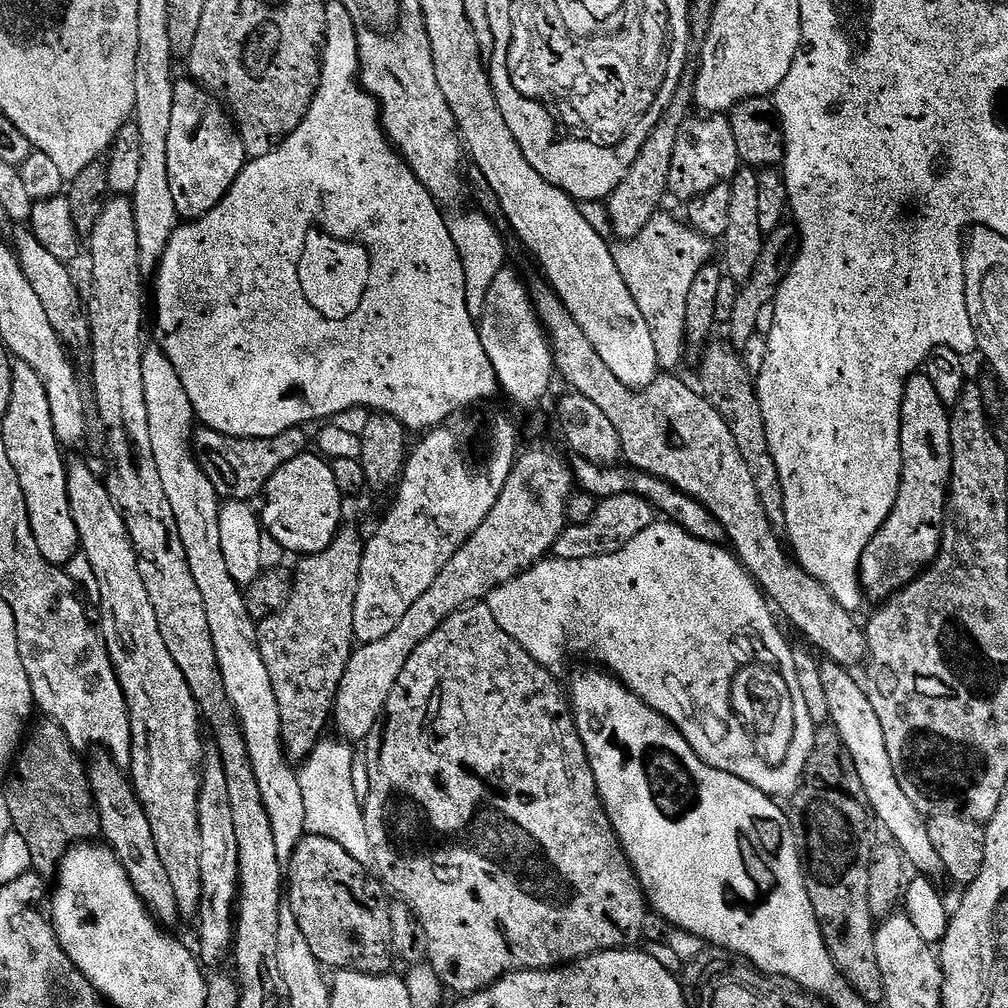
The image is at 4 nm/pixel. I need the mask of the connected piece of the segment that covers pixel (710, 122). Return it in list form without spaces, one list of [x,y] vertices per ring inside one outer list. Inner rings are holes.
[[[704,114],[699,118],[701,120],[685,120],[674,141],[668,190],[682,202],[689,202],[698,195],[706,194],[719,184],[729,183],[733,174],[742,166],[737,142],[734,142],[731,119],[724,114]]]

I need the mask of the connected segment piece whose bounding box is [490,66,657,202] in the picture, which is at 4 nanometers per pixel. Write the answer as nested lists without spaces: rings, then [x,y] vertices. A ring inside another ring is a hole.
[[[507,66],[492,68],[490,75],[494,94],[498,98],[498,110],[502,110],[502,118],[506,118],[506,126],[510,126],[510,134],[522,146],[522,154],[526,154],[526,162],[546,178],[556,188],[577,202],[604,202],[608,196],[626,178],[626,170],[638,158],[638,150],[646,143],[648,136],[654,130],[657,122],[655,115],[644,116],[630,128],[630,134],[614,150],[606,150],[601,144],[560,140],[561,129],[551,112],[536,100],[526,98],[514,86]]]

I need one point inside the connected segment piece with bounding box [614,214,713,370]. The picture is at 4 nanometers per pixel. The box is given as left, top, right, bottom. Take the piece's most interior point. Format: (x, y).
(659, 264)

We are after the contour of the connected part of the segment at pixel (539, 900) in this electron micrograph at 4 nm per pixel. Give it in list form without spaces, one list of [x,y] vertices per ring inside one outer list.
[[[487,603],[469,604],[462,611],[456,612],[450,618],[446,618],[446,622],[442,622],[442,626],[438,626],[438,630],[434,630],[434,634],[430,634],[430,638],[426,638],[426,642],[418,645],[414,650],[414,654],[410,654],[410,662],[406,662],[402,674],[398,674],[398,682],[394,682],[394,690],[384,707],[382,727],[378,732],[380,744],[367,749],[370,794],[367,795],[362,805],[366,833],[370,840],[370,849],[373,850],[372,864],[374,865],[375,875],[382,881],[385,889],[391,890],[393,893],[396,891],[400,895],[397,897],[403,903],[411,906],[413,912],[416,913],[416,917],[422,922],[428,939],[427,959],[449,993],[471,994],[473,992],[481,992],[482,989],[490,987],[493,982],[507,976],[510,972],[547,970],[549,968],[568,966],[577,960],[584,959],[586,956],[593,956],[595,952],[615,952],[617,950],[631,949],[633,946],[639,945],[636,943],[641,943],[642,940],[642,918],[646,911],[644,889],[640,887],[640,879],[636,877],[636,872],[633,870],[632,864],[624,852],[624,847],[620,844],[620,839],[616,837],[614,826],[606,814],[604,803],[600,800],[600,791],[596,785],[596,779],[592,773],[584,743],[576,729],[576,718],[572,714],[569,697],[566,695],[565,689],[564,692],[560,689],[559,682],[552,676],[555,675],[549,669],[542,667],[534,658],[530,658],[530,654],[526,654],[526,650],[522,650],[522,646],[518,642],[514,642],[514,638],[510,638],[510,634],[506,634],[506,630],[502,630],[502,626],[498,626],[498,622],[494,622],[494,614],[490,614]]]

